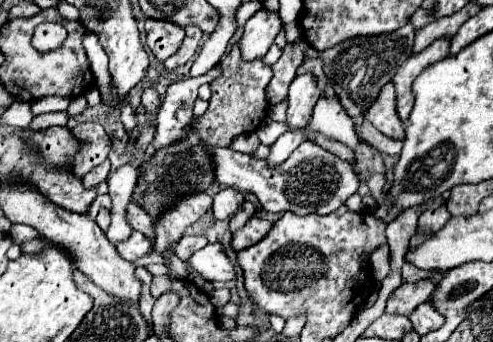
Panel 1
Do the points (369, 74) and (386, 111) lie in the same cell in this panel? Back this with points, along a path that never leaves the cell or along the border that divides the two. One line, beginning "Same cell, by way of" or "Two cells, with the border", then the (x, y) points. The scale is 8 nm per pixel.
Two cells, with the border (365, 121), (366, 112), (372, 107), (382, 88), (392, 81)

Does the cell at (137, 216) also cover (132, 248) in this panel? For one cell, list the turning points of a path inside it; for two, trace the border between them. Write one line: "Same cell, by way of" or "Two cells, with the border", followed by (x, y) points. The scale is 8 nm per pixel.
Two cells, with the border (135, 231), (142, 232), (142, 234), (145, 234), (148, 238), (154, 240)

